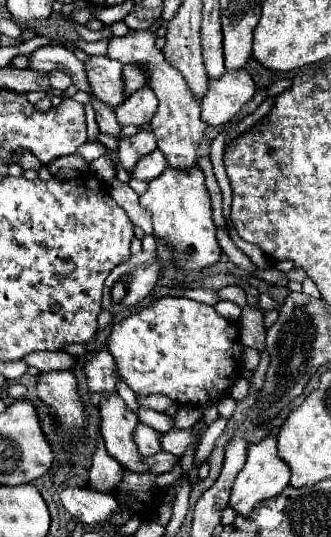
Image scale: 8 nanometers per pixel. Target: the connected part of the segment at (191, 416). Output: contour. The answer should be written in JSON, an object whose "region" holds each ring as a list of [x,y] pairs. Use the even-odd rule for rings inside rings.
{"region":[[[183,405],[179,408],[174,416],[174,428],[188,429],[191,428],[200,418],[202,412],[199,407]]]}

